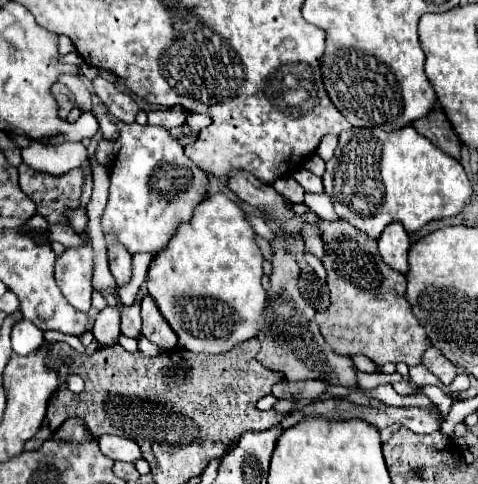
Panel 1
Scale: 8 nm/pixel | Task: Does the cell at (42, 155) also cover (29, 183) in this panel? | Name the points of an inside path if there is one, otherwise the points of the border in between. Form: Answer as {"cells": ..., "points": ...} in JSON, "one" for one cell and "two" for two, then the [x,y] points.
{"cells":"two","points":[[21,161],[24,161],[38,172],[48,173],[55,177],[60,177],[73,169],[80,168]]}

